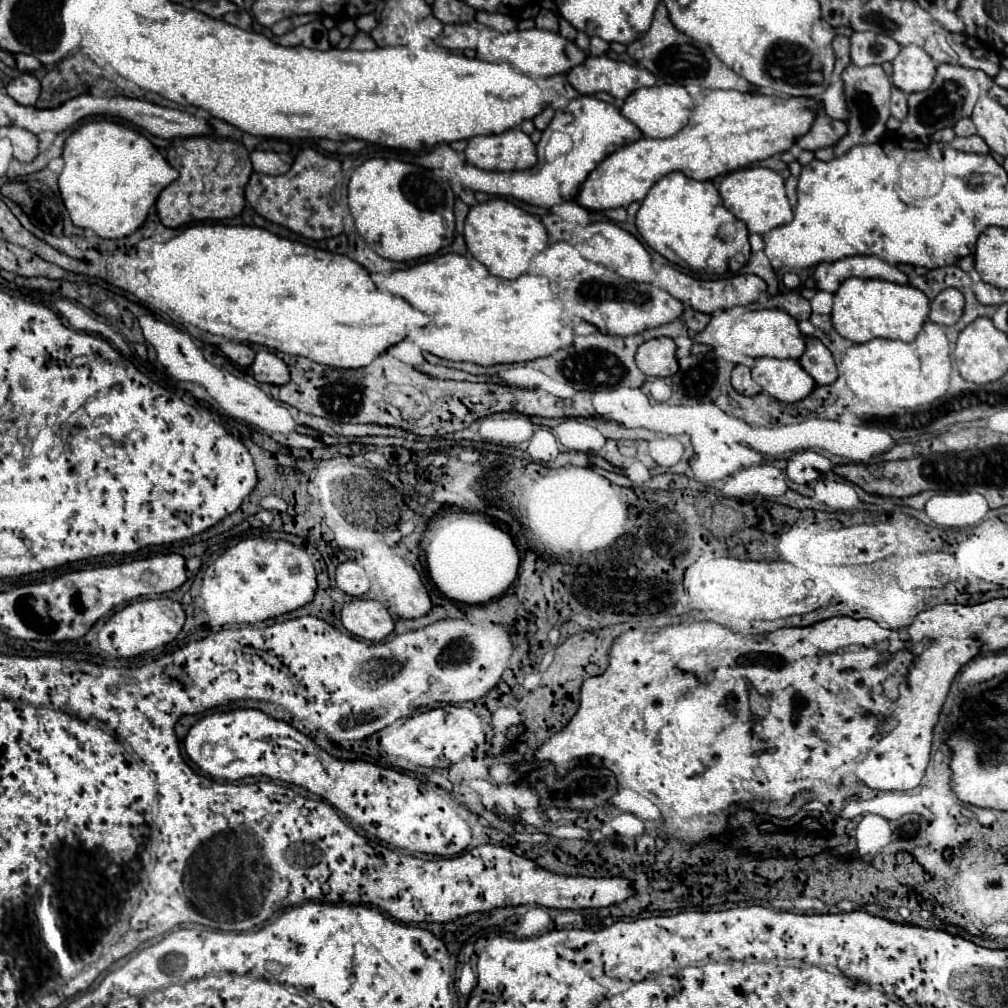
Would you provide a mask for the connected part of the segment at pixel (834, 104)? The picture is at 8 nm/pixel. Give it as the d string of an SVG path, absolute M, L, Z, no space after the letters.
M841 82L831 84L831 86L823 92L821 100L823 100L823 110L825 110L827 116L831 116L831 118L835 118L835 120L845 120L845 118L847 118Z

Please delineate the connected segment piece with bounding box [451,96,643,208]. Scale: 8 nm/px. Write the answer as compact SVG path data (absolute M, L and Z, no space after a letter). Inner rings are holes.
M581 96L571 100L569 106L565 106L563 110L555 110L551 124L545 128L537 144L539 162L533 168L521 172L487 172L471 164L465 164L457 166L451 172L451 176L453 180L477 192L513 196L527 204L551 208L565 200L573 200L587 174L605 156L639 138L643 138L641 130L633 122L625 120L625 116L621 116L621 108L617 104L597 100L595 96Z

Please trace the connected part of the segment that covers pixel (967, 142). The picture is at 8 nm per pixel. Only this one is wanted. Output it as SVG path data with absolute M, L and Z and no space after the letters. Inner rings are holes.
M969 136L969 138L955 138L951 142L953 148L963 150L963 152L973 152L973 154L989 154L989 146L981 136Z

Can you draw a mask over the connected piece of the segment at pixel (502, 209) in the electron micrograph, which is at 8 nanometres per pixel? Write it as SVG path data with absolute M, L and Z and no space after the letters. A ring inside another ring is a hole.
M497 198L471 208L465 220L465 242L471 256L485 264L493 276L517 280L517 276L523 276L529 270L531 258L549 246L549 234L541 220L519 206Z

